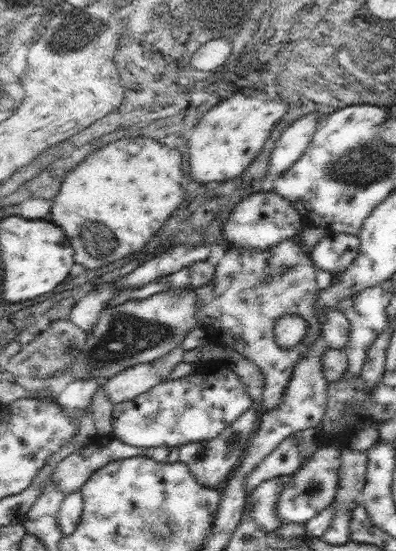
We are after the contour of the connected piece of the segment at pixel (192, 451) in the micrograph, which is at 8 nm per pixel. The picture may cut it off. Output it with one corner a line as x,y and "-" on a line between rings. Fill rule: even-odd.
249,407
233,424
226,426
219,436
178,446
180,450
179,461
187,465
191,475
199,481
199,484
213,489
224,486
229,475
238,468
251,436
257,430
255,428
259,420
257,413
252,407

